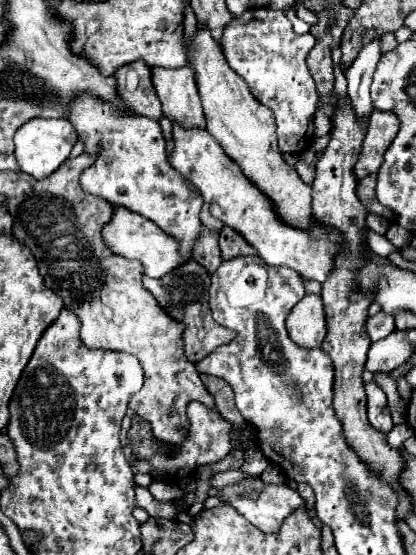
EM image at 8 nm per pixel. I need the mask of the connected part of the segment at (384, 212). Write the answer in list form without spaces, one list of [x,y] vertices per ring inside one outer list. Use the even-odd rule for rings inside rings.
[[[370,174],[370,176],[362,178],[362,180],[358,182],[358,190],[356,190],[360,202],[368,208],[370,214],[378,214],[378,216],[384,216],[386,220],[392,220],[392,212],[390,212],[388,208],[380,206],[380,202],[376,200],[374,188],[376,188],[376,174]]]

